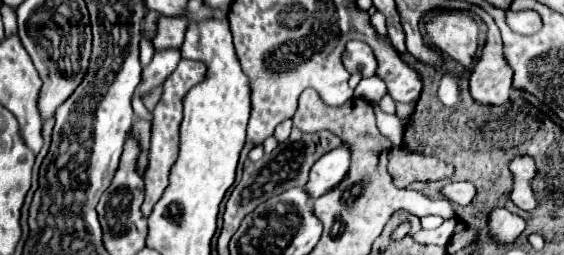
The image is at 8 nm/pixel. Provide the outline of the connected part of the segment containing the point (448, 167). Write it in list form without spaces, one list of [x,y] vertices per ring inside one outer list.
[[[394,148],[390,152],[390,168],[394,184],[402,190],[418,180],[442,180],[454,174],[454,166],[434,156],[422,156],[408,148]]]

